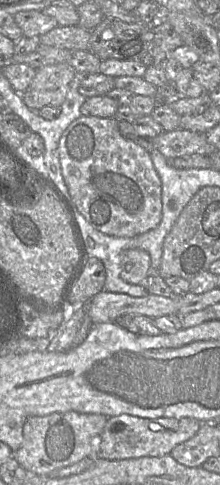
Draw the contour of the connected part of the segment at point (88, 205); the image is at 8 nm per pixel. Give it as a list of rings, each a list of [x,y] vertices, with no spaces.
[[[80,116],[74,120],[62,134],[59,141],[58,153],[62,175],[72,199],[71,205],[74,204],[78,212],[95,229],[109,236],[134,237],[155,229],[160,224],[162,219],[162,182],[154,167],[151,155],[137,143],[123,137],[119,130],[119,124],[113,117]]]

